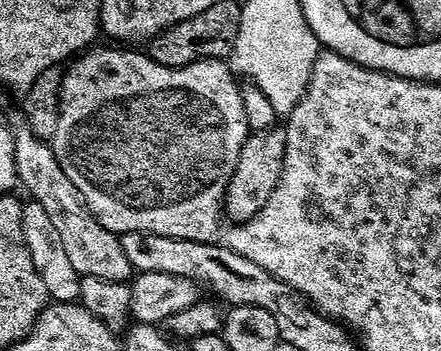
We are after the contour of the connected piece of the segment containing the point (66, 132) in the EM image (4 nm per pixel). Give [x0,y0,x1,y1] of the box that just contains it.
[50,47,251,241]

